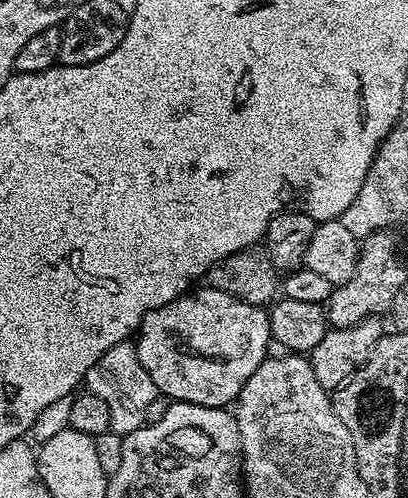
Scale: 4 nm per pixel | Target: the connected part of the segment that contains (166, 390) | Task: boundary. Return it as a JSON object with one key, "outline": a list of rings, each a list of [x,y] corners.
{"outline":[[[208,287],[194,288],[190,292],[182,293],[181,296],[171,299],[171,303],[163,303],[163,307],[155,307],[155,311],[151,311],[141,320],[141,328],[135,333],[138,359],[143,369],[154,380],[158,394],[168,397],[173,403],[186,401],[192,405],[202,405],[204,409],[224,409],[236,402],[239,391],[243,391],[243,383],[247,383],[247,379],[251,379],[251,375],[255,375],[255,367],[259,367],[259,363],[265,361],[269,352],[270,340],[269,315],[262,306],[243,303],[243,299],[235,299],[223,291],[215,291]]]}

